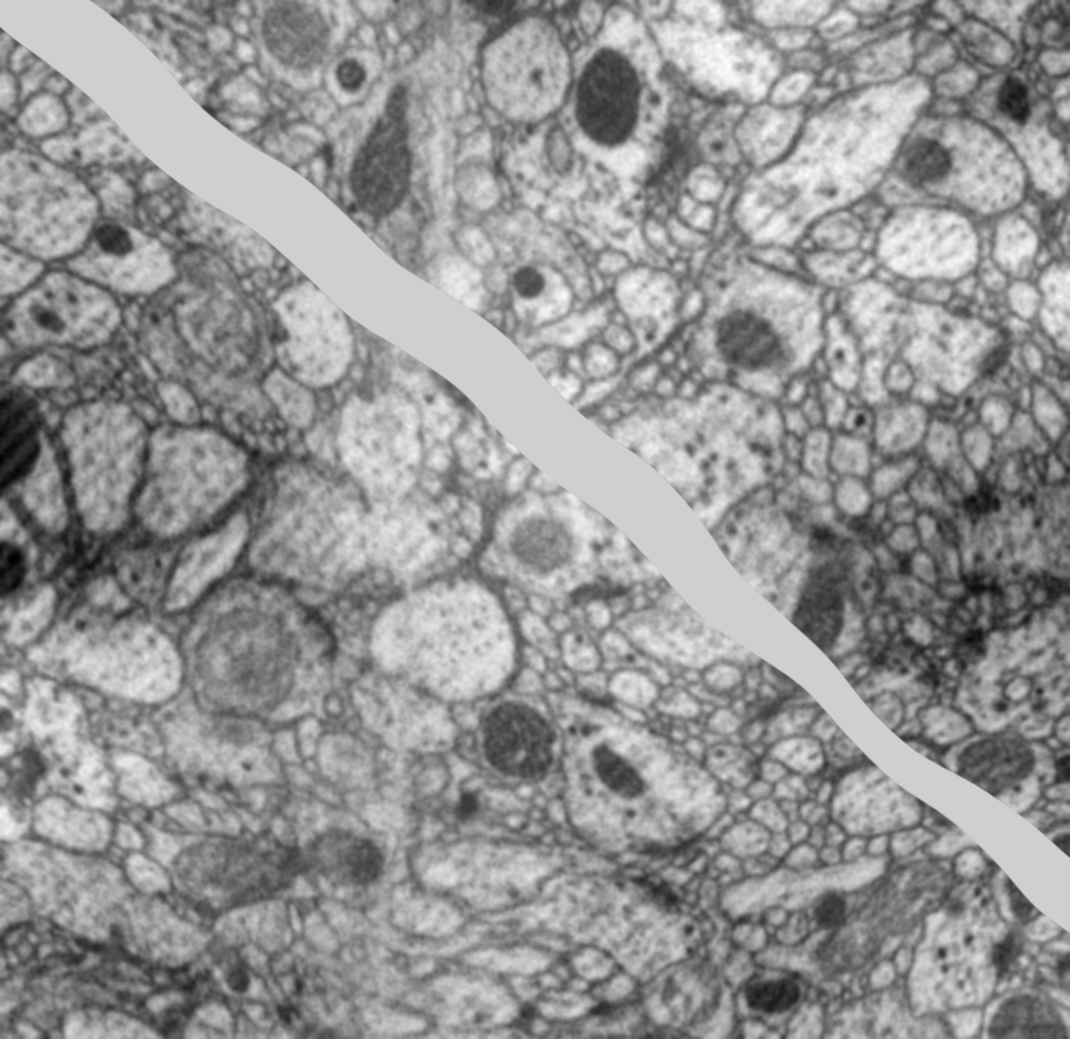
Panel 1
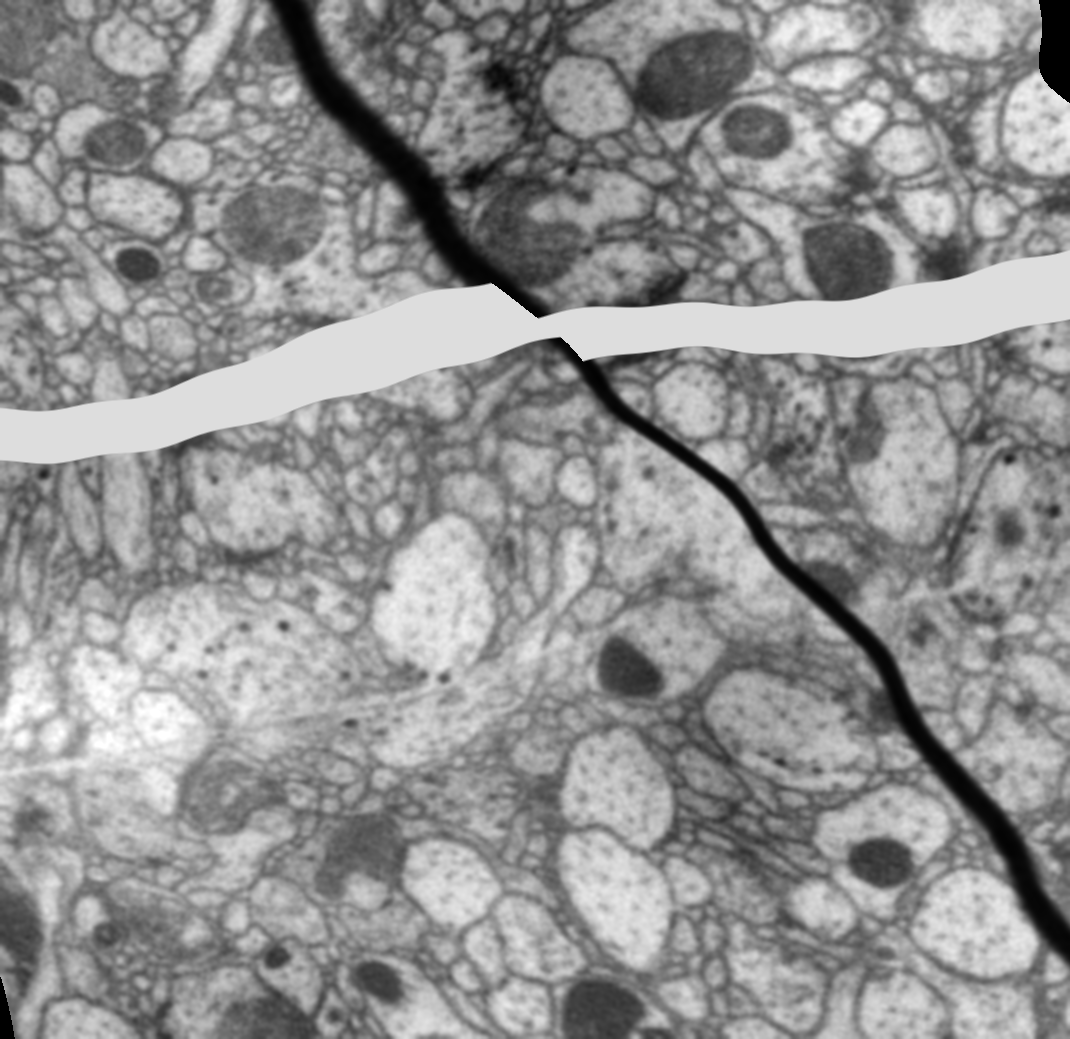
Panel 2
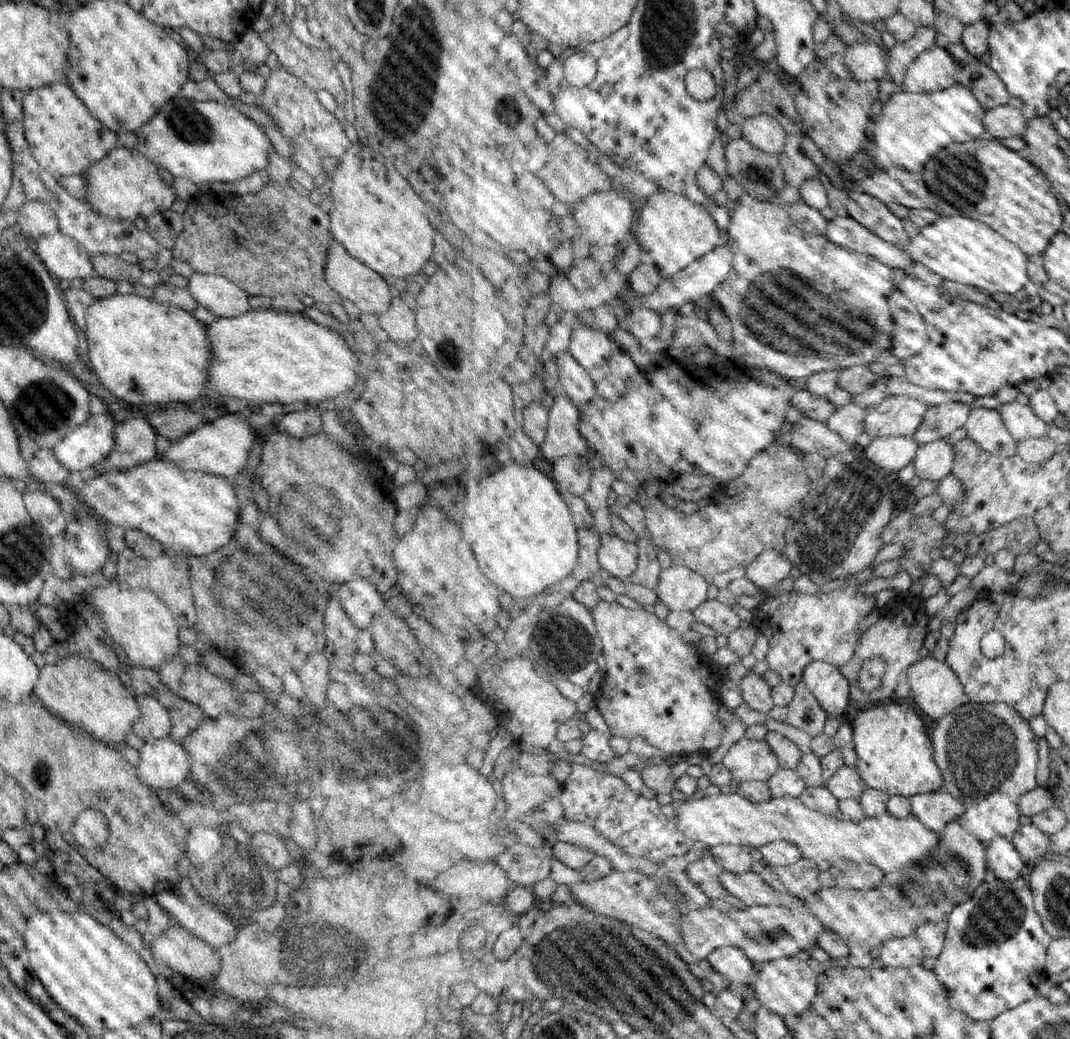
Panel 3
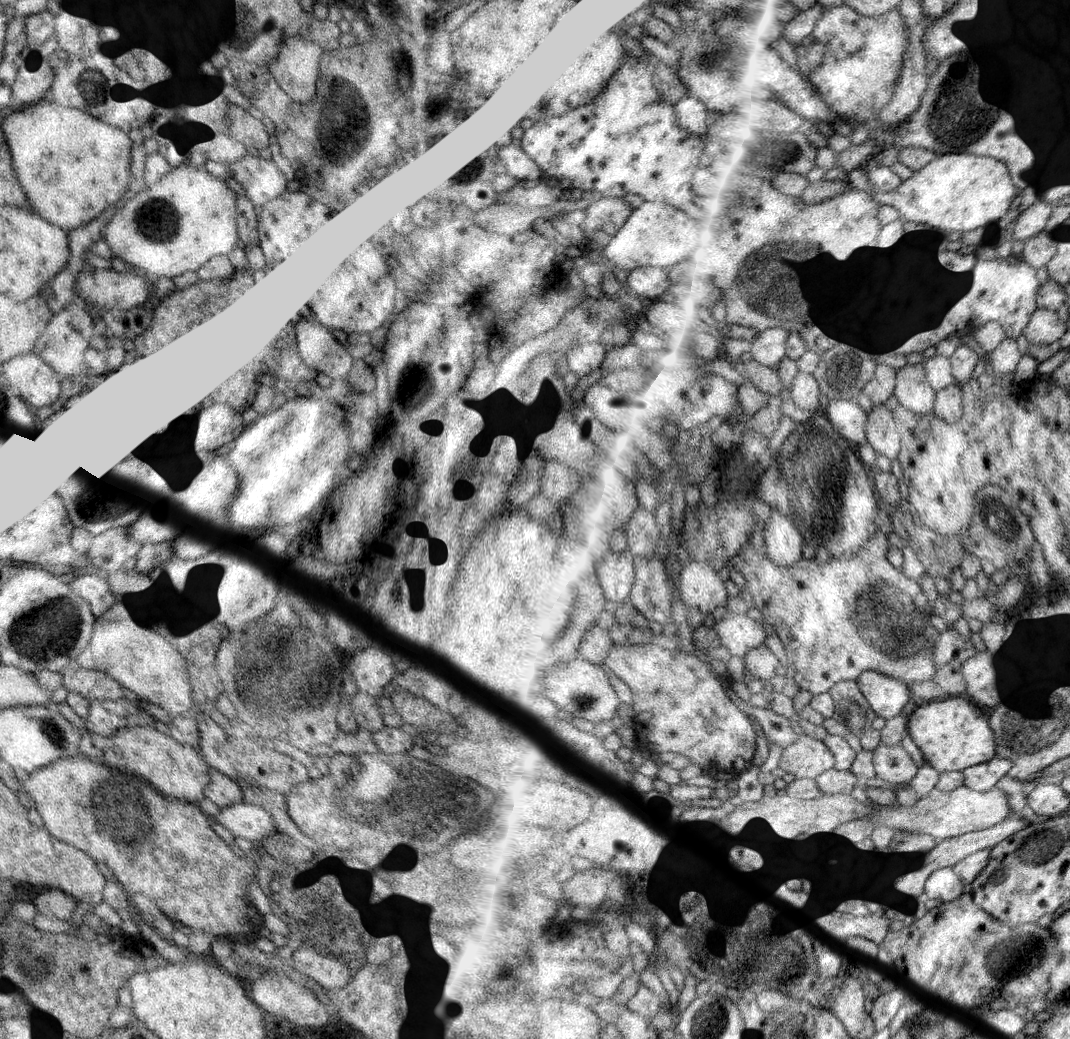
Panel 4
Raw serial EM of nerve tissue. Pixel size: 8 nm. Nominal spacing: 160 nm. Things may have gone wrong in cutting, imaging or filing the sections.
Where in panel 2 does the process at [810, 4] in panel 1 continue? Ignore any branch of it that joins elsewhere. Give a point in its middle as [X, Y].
[904, 150]

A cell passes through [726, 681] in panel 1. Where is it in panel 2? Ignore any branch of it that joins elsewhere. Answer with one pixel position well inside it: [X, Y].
[379, 256]

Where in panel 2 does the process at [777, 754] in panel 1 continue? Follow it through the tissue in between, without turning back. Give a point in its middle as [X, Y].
[200, 255]

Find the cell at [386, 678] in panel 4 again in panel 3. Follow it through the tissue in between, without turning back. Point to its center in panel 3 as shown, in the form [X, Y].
[361, 601]

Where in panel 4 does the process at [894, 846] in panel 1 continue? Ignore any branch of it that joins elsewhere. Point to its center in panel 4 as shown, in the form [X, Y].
[983, 776]

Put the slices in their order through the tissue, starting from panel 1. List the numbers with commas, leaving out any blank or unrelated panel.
1, 3, 4, 2

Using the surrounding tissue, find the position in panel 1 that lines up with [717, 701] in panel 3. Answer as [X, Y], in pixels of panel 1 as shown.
[701, 786]

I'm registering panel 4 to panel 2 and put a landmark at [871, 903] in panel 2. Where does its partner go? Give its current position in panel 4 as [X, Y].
[130, 244]

